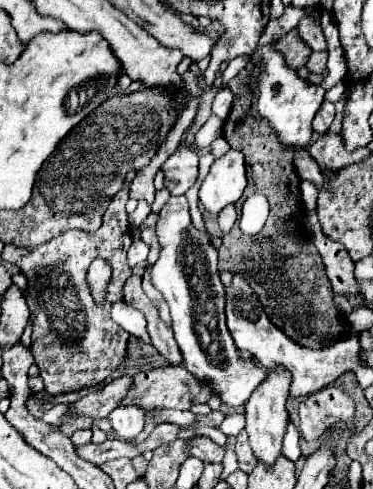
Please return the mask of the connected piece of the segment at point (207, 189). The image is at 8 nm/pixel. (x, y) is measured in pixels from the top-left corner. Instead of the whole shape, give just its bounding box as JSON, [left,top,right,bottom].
[200,149,246,213]

